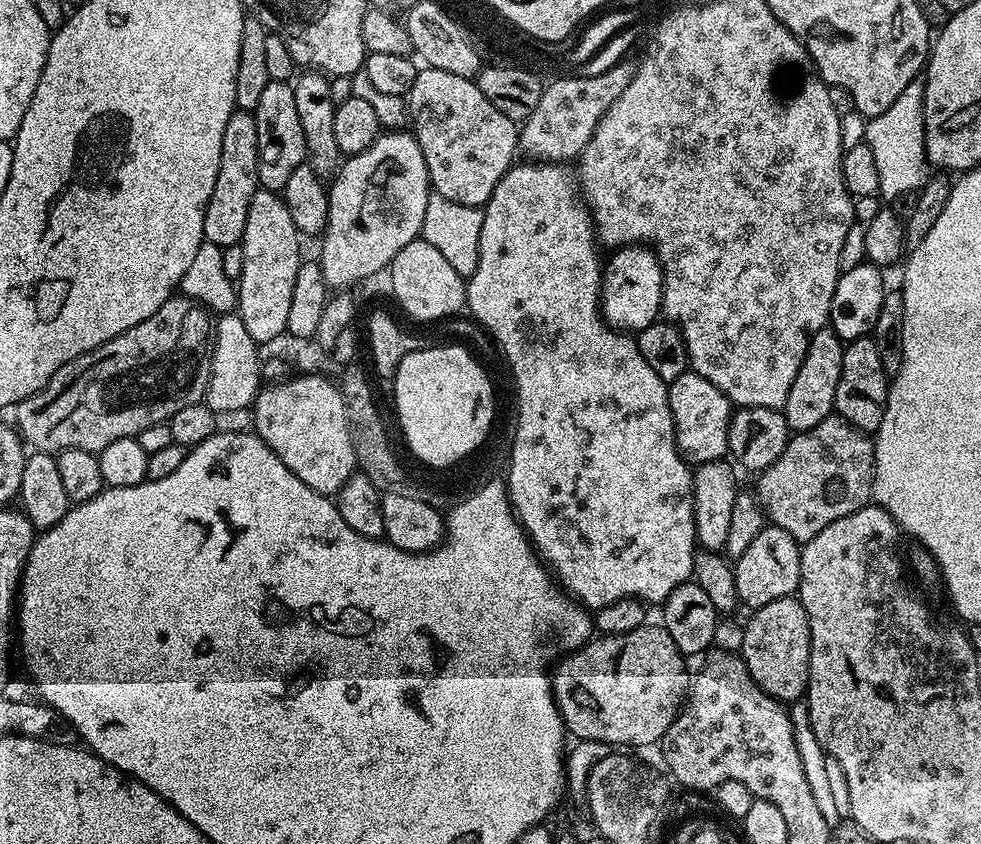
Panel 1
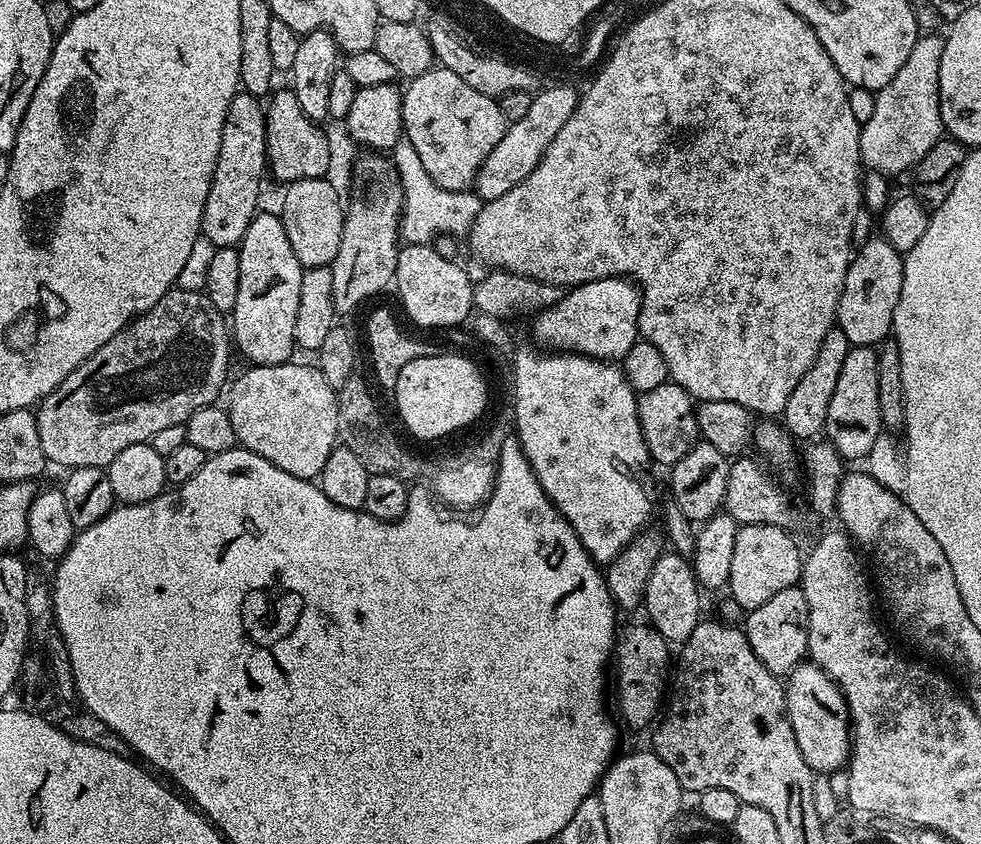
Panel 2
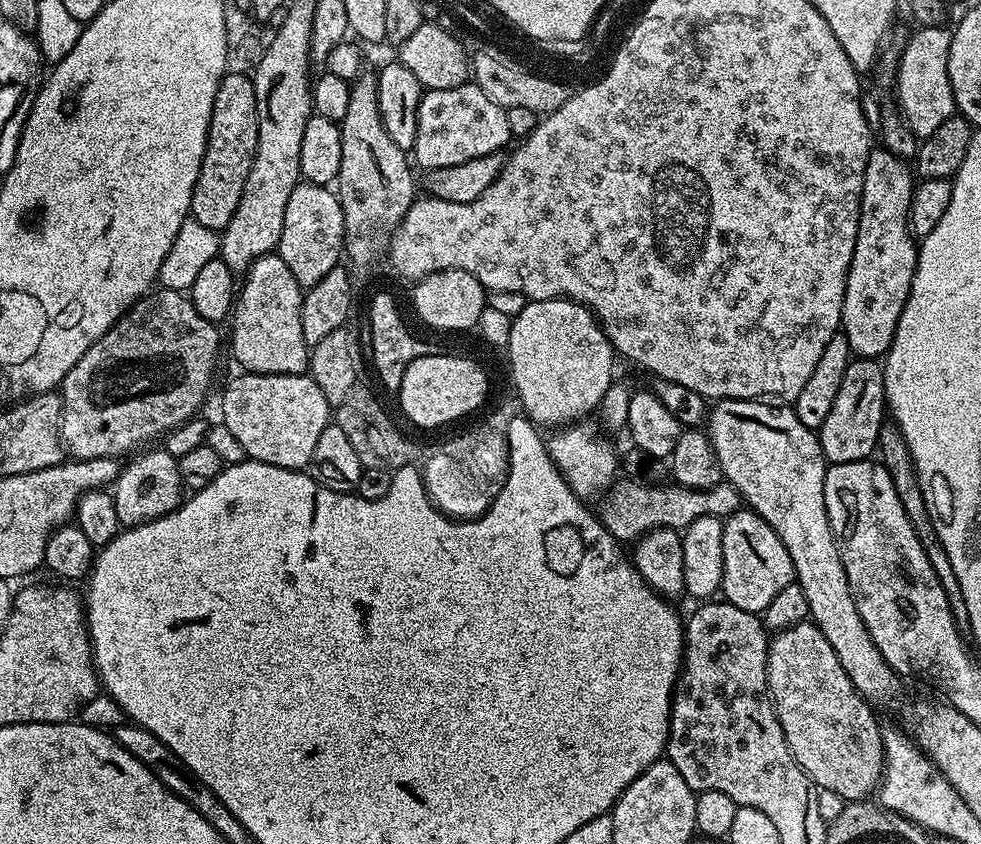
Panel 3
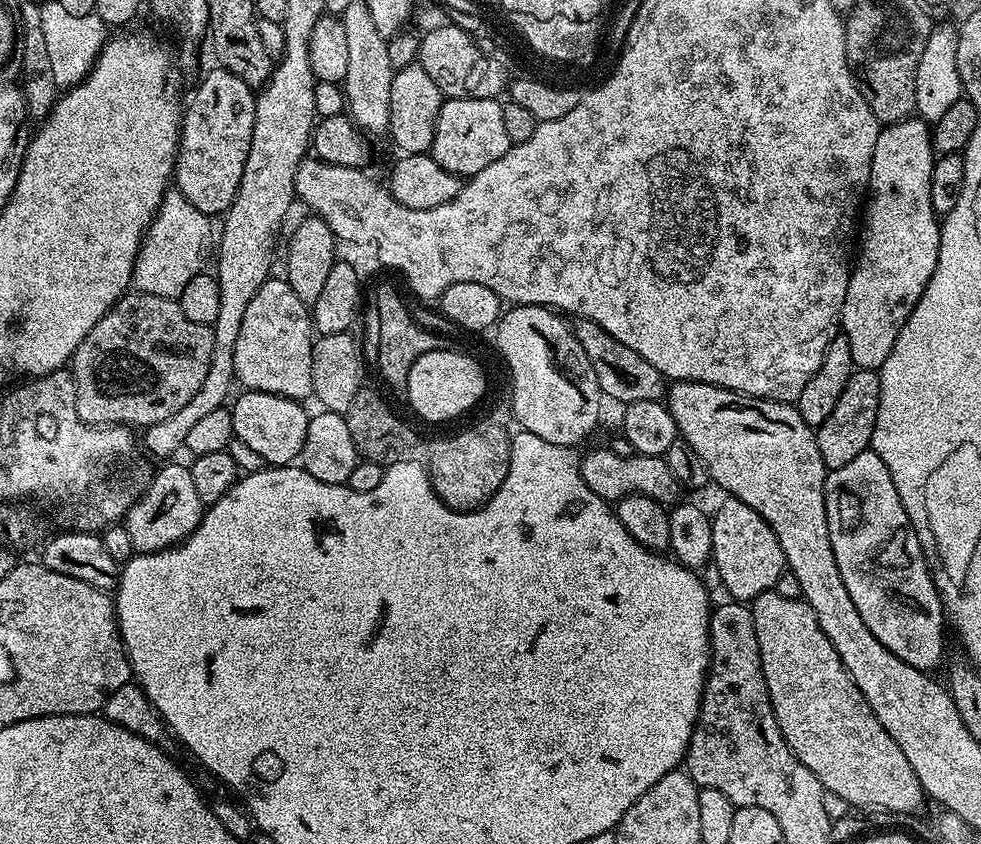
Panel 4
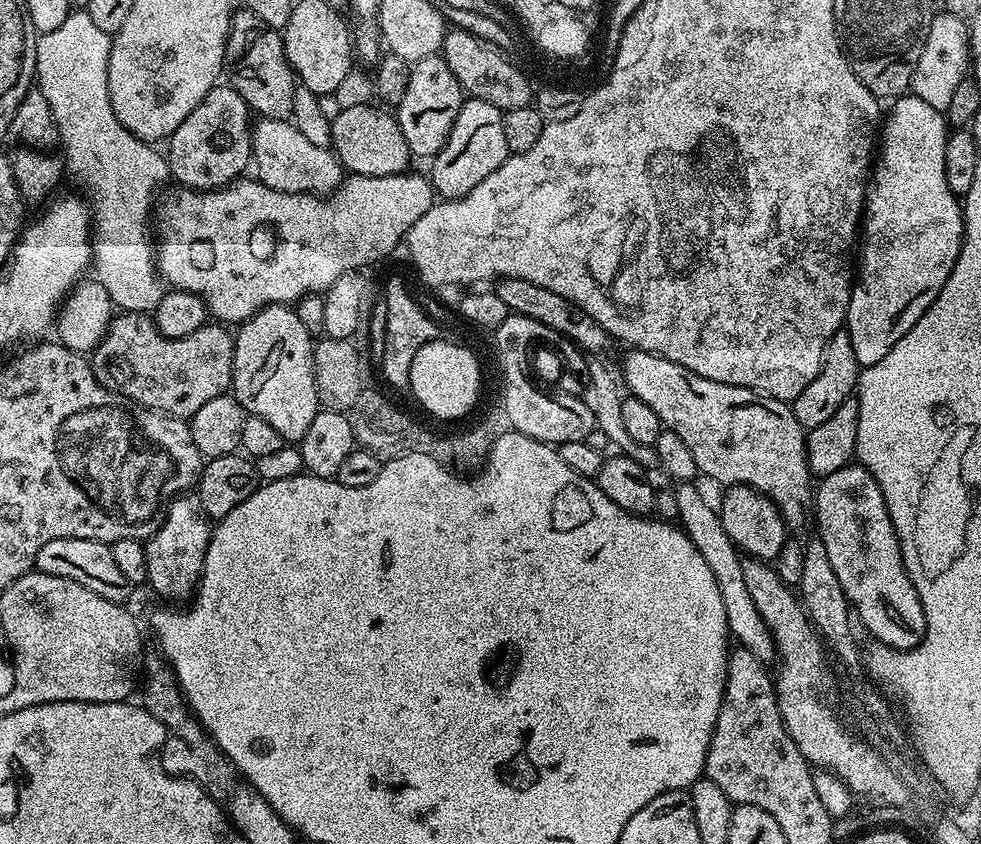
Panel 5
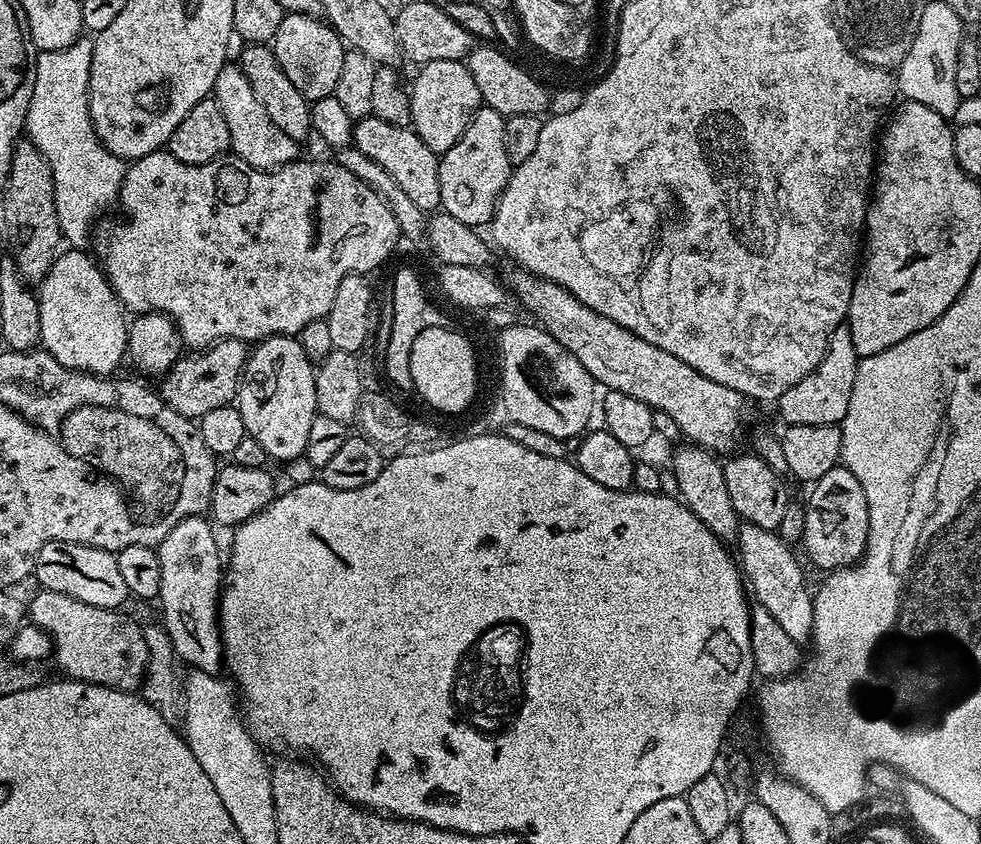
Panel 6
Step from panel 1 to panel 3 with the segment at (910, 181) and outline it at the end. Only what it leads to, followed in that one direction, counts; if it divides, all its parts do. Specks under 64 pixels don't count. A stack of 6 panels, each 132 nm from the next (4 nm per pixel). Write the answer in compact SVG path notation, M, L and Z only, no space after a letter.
M917 27L898 56L896 66L895 103L905 125L917 138L933 134L934 130L956 112L954 94L950 86L948 63L952 28Z

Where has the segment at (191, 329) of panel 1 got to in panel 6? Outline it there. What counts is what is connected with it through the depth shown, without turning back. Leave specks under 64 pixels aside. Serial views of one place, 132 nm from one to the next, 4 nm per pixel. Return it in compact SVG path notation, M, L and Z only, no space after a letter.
M217 340L195 354L181 355L176 365L162 377L164 400L178 410L178 414L189 418L199 418L210 414L210 410L218 410L218 406L232 404L249 355L249 345L243 340Z

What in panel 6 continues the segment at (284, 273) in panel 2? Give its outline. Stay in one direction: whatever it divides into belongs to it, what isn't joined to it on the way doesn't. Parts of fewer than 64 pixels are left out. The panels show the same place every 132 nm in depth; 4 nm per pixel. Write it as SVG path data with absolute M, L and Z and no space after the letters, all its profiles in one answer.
M267 336L265 340L259 341L251 349L248 360L244 364L244 372L240 375L240 387L236 390L234 407L242 414L242 426L245 433L250 438L254 438L254 442L259 442L262 445L262 450L266 450L269 461L275 462L275 460L280 460L279 462L287 462L304 455L306 441L308 435L310 435L310 422L314 422L314 418L318 415L316 410L316 368L313 361L309 360L306 352L302 350L302 346L296 336Z

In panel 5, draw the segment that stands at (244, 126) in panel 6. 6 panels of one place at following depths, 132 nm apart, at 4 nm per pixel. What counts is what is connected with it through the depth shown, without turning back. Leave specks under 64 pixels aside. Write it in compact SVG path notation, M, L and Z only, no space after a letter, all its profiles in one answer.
M257 119L252 126L252 164L261 184L279 192L331 194L342 179L339 160L328 148L314 146L292 122Z

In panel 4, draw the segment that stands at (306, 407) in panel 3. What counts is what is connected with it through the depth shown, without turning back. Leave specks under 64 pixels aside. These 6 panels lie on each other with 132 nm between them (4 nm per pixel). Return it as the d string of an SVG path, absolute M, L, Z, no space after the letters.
M241 391L241 396L230 404L232 421L234 422L233 437L246 442L247 446L263 458L268 466L288 466L299 457L302 442L306 442L306 426L310 412L298 400L291 400L278 394L265 392Z

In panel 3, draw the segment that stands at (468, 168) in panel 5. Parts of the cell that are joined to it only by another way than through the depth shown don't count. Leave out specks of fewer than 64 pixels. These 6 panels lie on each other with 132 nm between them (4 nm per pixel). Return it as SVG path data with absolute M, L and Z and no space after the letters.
M465 82L452 88L452 112L426 112L426 98L421 95L418 134L410 152L415 163L420 163L424 170L459 166L462 162L470 162L470 158L482 158L486 154L500 152L510 137L506 110L498 106L498 102L490 102L490 98L482 94L475 82Z

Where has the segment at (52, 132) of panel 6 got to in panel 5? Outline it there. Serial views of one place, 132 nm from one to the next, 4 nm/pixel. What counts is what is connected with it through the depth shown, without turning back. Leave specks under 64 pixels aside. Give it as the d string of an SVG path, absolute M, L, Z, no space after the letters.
M87 10L69 11L66 22L55 30L39 33L36 37L36 79L38 90L43 93L46 102L50 102L50 114L54 114L56 129L60 135L60 148L62 149L62 160L66 165L66 172L73 176L82 187L88 191L87 203L90 205L90 231L92 234L92 262L91 267L96 268L94 279L106 288L106 293L117 309L126 312L143 312L145 314L155 313L158 302L162 302L166 291L166 285L156 270L156 253L154 251L154 236L150 231L150 213L154 208L154 197L157 195L156 187L159 184L169 183L170 173L168 171L168 157L159 147L151 143L139 140L132 132L128 132L123 124L115 117L114 110L110 106L110 90L108 89L108 63L110 62L110 50L112 49L112 36L106 30L100 29L90 19Z

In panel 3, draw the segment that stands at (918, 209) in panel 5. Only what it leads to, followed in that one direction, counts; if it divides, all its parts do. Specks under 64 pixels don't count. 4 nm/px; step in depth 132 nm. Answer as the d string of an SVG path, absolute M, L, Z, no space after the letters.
M883 146L873 147L870 158L866 162L866 178L862 182L858 234L854 242L852 261L848 267L840 319L840 327L844 337L848 339L848 345L860 358L880 358L887 353L896 333L898 318L906 306L910 286L914 282L918 244L912 235L912 229L908 227L908 211L912 201L913 187L913 169Z

